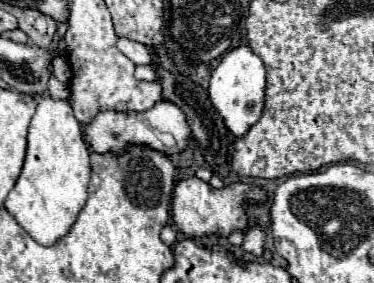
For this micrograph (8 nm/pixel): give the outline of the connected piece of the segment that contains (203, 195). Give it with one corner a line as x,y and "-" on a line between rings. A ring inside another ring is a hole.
183,178
175,184
173,200
171,200
171,214
175,226
189,238
197,236
229,236
233,230
245,230
247,228
247,214
243,208
245,200
263,200
265,194
259,186
247,186
247,184
231,184
227,188
215,190
211,184
201,182
199,178

